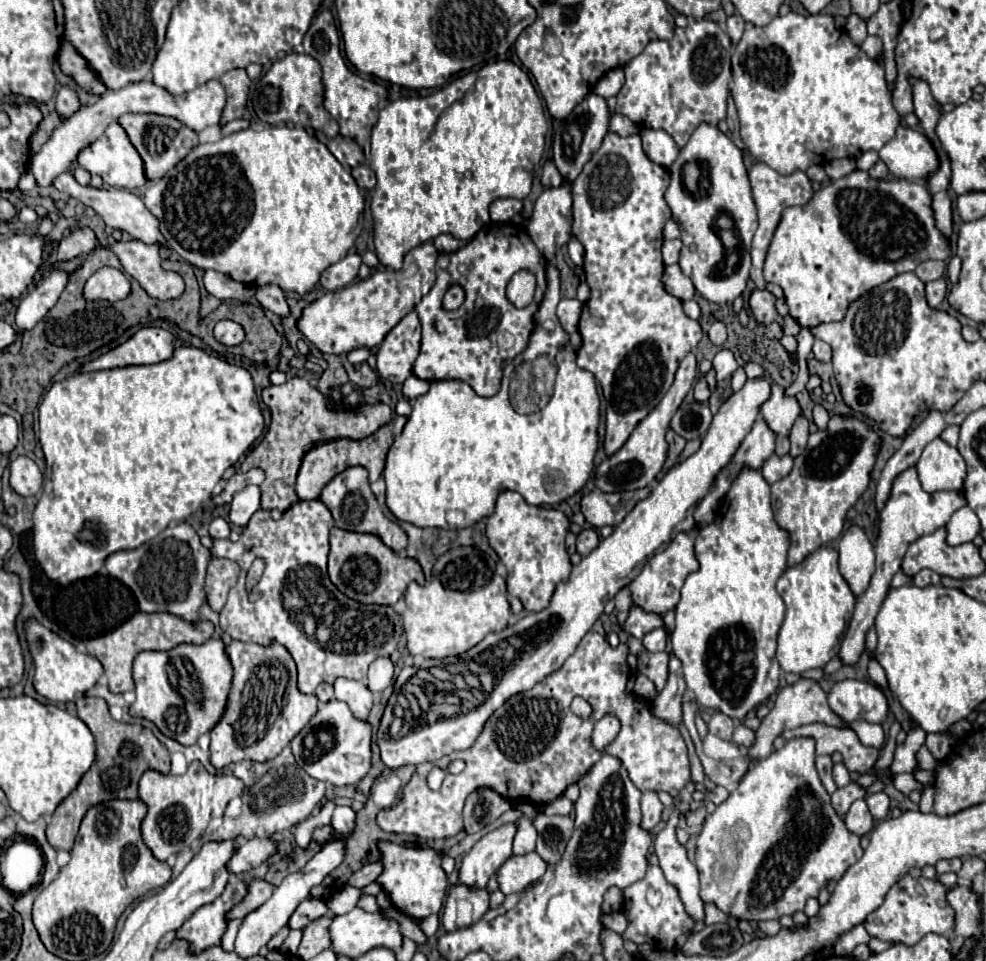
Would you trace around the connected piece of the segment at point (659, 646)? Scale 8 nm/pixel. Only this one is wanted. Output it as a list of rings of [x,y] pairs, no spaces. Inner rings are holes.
[[[654,629],[652,633],[648,633],[644,639],[642,639],[644,647],[652,653],[656,651],[664,651],[666,645],[668,645],[668,633],[664,629]]]

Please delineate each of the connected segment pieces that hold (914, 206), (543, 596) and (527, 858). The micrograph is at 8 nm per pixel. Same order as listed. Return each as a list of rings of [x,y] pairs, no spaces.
[[[856,169],[846,177],[830,181],[826,187],[818,189],[806,205],[788,207],[782,213],[766,255],[764,279],[782,287],[790,315],[802,327],[812,329],[822,323],[844,321],[850,303],[870,289],[890,281],[900,273],[914,271],[918,263],[926,259],[946,261],[950,257],[950,245],[934,225],[930,201],[932,197],[926,185],[908,179],[878,181],[866,171]]]
[[[504,491],[496,501],[494,515],[488,517],[486,537],[508,569],[508,593],[512,597],[518,597],[524,609],[530,613],[548,607],[556,583],[568,579],[572,571],[572,563],[564,547],[568,525],[570,521],[562,511],[528,505],[514,491]]]
[[[536,851],[522,857],[512,855],[496,873],[500,891],[504,895],[520,893],[528,885],[532,885],[536,879],[540,879],[546,869],[548,869],[548,863]]]

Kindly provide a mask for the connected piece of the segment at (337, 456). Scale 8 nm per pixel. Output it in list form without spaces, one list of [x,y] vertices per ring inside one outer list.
[[[396,415],[390,423],[386,423],[384,427],[380,427],[380,431],[376,431],[376,435],[370,435],[368,439],[362,439],[362,441],[338,439],[336,443],[324,443],[324,447],[314,447],[312,451],[308,451],[308,455],[304,455],[302,467],[298,471],[298,481],[296,481],[296,493],[298,493],[298,497],[300,499],[318,499],[320,491],[326,487],[326,483],[330,479],[334,479],[344,469],[356,467],[356,465],[368,469],[370,481],[374,483],[382,475],[388,449],[394,443],[394,439],[402,433],[404,425],[406,425],[406,417],[398,417]]]

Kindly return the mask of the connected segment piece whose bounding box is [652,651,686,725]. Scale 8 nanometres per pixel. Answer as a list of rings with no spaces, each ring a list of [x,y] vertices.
[[[670,651],[670,663],[668,663],[668,683],[658,693],[658,697],[652,701],[652,711],[660,715],[666,723],[680,725],[682,719],[682,695],[686,691],[686,681],[680,671],[682,663],[680,659]]]

